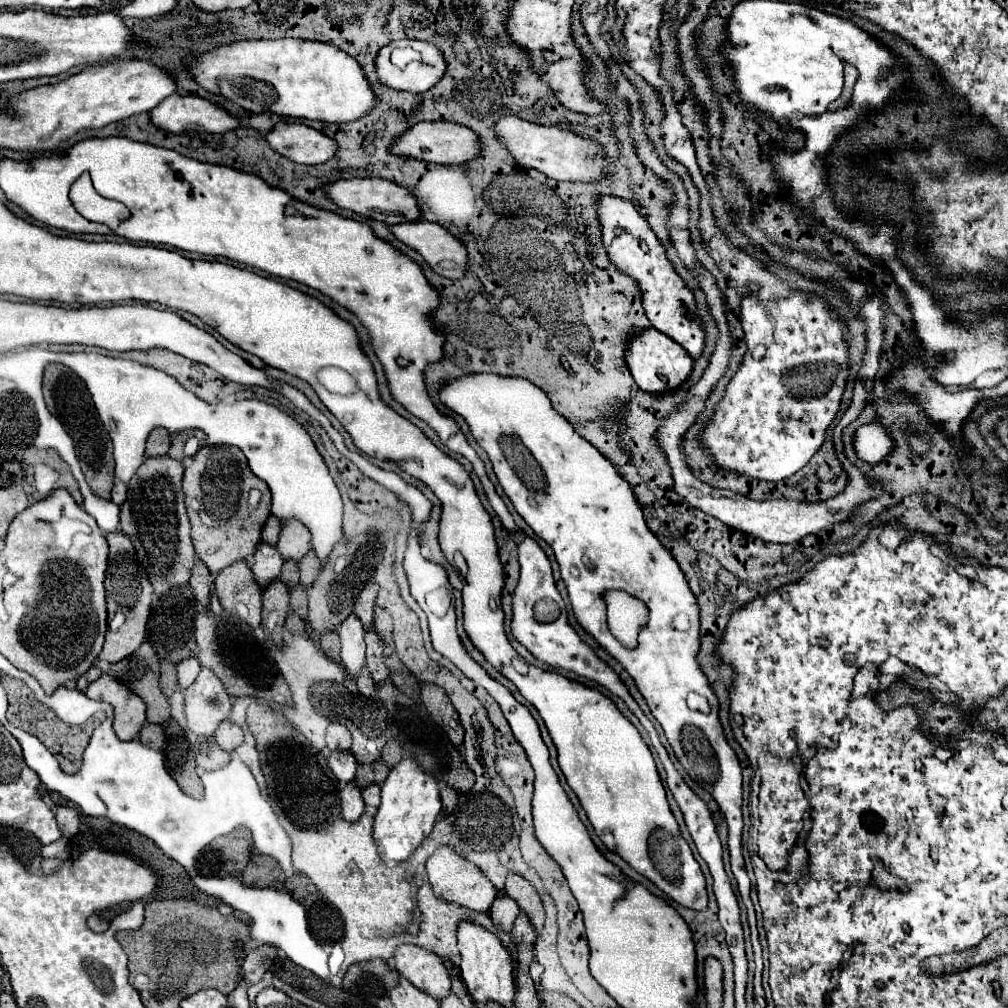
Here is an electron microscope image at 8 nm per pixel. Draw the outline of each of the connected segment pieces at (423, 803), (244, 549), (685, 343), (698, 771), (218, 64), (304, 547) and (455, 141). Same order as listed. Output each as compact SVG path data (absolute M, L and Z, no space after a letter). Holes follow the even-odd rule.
M414 757L400 759L382 783L382 803L374 815L374 841L382 859L406 861L410 851L414 851L430 835L440 811L442 801L436 777L424 773Z
M230 445L202 447L184 471L184 493L196 555L206 563L214 577L220 569L254 555L254 549L260 543L262 525L270 515L272 501L268 485L254 477L240 449ZM250 489L258 489L262 493L260 505L256 509L248 507Z
M600 197L596 207L598 219L602 223L602 241L606 251L610 253L610 259L616 263L616 267L622 269L622 273L638 281L644 311L652 321L652 327L682 345L692 359L698 359L704 351L706 331L702 327L702 319L696 313L694 293L674 271L670 259L666 257L666 249L650 229L646 217L642 217L630 201L618 197Z
M476 373L460 377L460 381L448 381L440 389L440 399L446 403L454 413L462 415L476 439L476 443L488 453L494 473L516 507L516 511L522 515L522 519L534 529L538 537L542 537L554 551L554 557L560 565L560 575L570 591L586 591L592 589L596 599L570 599L574 615L578 623L630 673L630 677L636 681L636 687L644 695L646 703L652 709L652 715L656 721L664 727L666 739L676 753L682 767L688 771L688 775L698 783L710 783L710 795L716 799L720 811L724 813L728 821L728 851L732 861L732 873L738 881L740 897L748 909L748 923L752 931L752 947L754 947L754 961L756 961L756 981L754 987L762 987L762 949L758 941L756 931L756 917L754 907L750 901L750 879L744 869L744 857L742 857L742 767L728 745L720 719L718 719L718 699L708 683L708 677L700 669L698 663L698 651L700 651L700 609L694 593L686 585L684 573L678 567L672 553L662 545L662 541L648 529L642 513L642 505L632 493L630 483L616 471L616 467L584 437L580 437L574 427L550 405L550 399L542 389L538 389L534 383L522 379L522 377L502 377L494 373ZM606 591L626 591L632 593L636 599L644 601L648 607L648 621L640 629L638 643L634 649L626 649L608 629L606 623L606 603L604 593ZM688 691L696 691L710 699L710 715L704 715L700 711L692 711L686 705Z
M238 41L212 53L190 57L188 65L206 91L224 93L226 99L252 113L272 111L276 115L340 125L366 117L378 103L362 65L342 49L320 41Z
M298 519L282 521L282 531L280 531L280 539L278 539L276 547L284 559L300 561L310 549L308 527Z
M426 121L426 123L418 123L418 125L410 127L390 147L390 151L394 155L408 155L408 157L416 157L416 159L422 159L422 161L438 163L438 165L462 165L462 163L468 163L468 161L482 155L482 143L470 127L450 123L450 121L438 121L438 123Z

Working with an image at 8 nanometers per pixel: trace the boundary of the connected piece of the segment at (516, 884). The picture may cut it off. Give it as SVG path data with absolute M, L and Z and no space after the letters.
M508 873L504 891L506 891L506 895L514 897L514 901L520 907L520 911L524 911L530 917L532 925L540 933L542 927L544 927L544 907L542 907L542 901L540 901L536 889L522 875Z

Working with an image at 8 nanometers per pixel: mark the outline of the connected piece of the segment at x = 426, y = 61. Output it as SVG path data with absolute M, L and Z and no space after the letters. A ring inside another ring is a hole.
M400 39L400 41L392 41L390 45L386 45L384 49L380 49L378 53L378 61L376 61L376 71L378 77L384 85L398 89L398 91L410 91L410 93L424 93L428 89L432 89L446 73L446 59L442 55L442 51L428 43L428 41L418 41L418 39ZM396 47L414 47L422 53L420 61L412 61L410 65L406 65L406 69L398 69L392 65L390 61L390 53Z

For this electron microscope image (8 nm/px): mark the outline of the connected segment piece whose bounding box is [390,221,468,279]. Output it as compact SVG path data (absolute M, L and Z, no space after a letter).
M430 221L392 225L390 231L408 247L416 249L442 277L462 279L468 267L466 247L442 225Z

